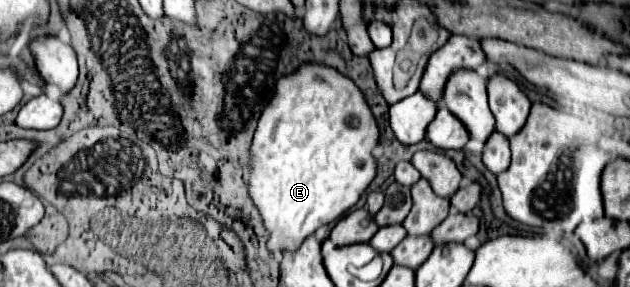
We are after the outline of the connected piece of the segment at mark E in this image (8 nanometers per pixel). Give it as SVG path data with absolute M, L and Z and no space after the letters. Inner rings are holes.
M305 63L299 69L295 69L291 75L283 75L283 77L277 79L275 93L269 99L269 103L265 105L265 109L261 111L259 125L257 125L257 131L255 131L255 137L253 137L253 145L251 145L251 159L253 159L253 163L251 163L251 177L249 177L249 193L251 193L253 203L261 211L261 217L265 221L265 227L271 233L269 249L275 255L281 255L281 251L285 251L285 249L289 249L289 251L297 249L307 235L315 233L321 225L327 225L333 219L339 219L345 211L349 211L361 199L361 195L365 193L365 189L369 187L369 183L375 179L375 173L377 173L377 163L375 163L375 157L373 157L373 149L375 149L377 141L379 141L379 125L377 125L377 119L375 119L371 107L367 105L365 95L361 93L361 89L347 75L339 73L333 67L321 65L321 63Z

